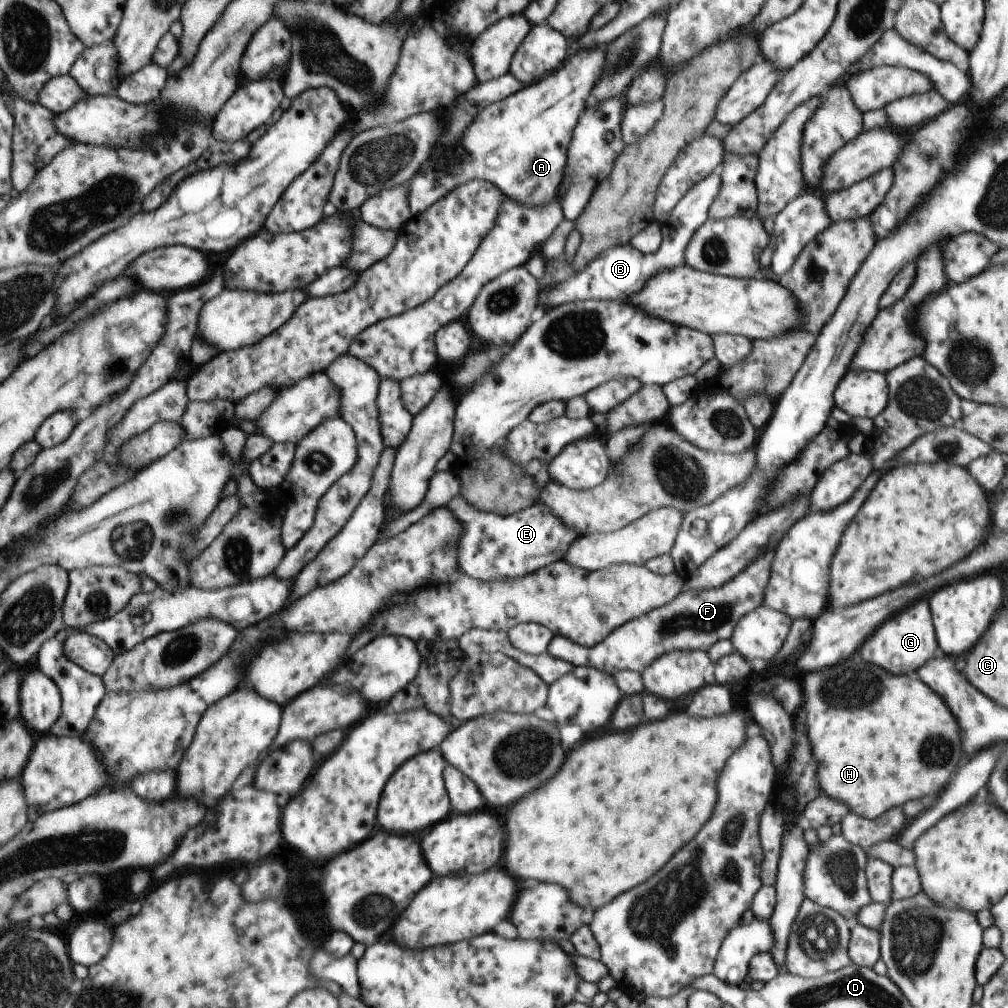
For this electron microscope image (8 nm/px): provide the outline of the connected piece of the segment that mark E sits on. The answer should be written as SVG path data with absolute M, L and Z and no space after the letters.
M460 495L454 496L442 508L448 508L462 524L462 536L457 538L458 556L462 562L460 570L482 582L520 580L552 562L564 561L568 548L579 537L578 532L570 530L539 501L511 515L478 510Z

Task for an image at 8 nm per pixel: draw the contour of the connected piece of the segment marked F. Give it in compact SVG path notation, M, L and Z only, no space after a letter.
M776 546L770 548L758 560L750 562L742 572L720 588L683 590L674 600L615 628L602 642L594 646L580 646L570 638L555 636L547 651L554 658L570 662L576 668L596 668L611 675L615 675L619 670L644 672L656 658L674 650L707 652L720 639L730 641L738 620L763 604L774 556Z

